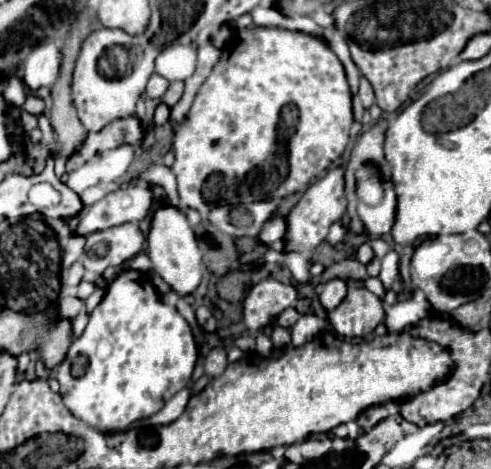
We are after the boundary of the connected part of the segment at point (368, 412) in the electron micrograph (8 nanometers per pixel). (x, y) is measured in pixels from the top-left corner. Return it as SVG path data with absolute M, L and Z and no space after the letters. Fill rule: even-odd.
M386 402L386 404L380 404L380 406L366 408L366 410L358 416L356 424L366 432L368 428L376 426L380 420L384 420L384 418L388 418L388 416L394 416L394 414L398 414L398 404L396 404L396 402Z

